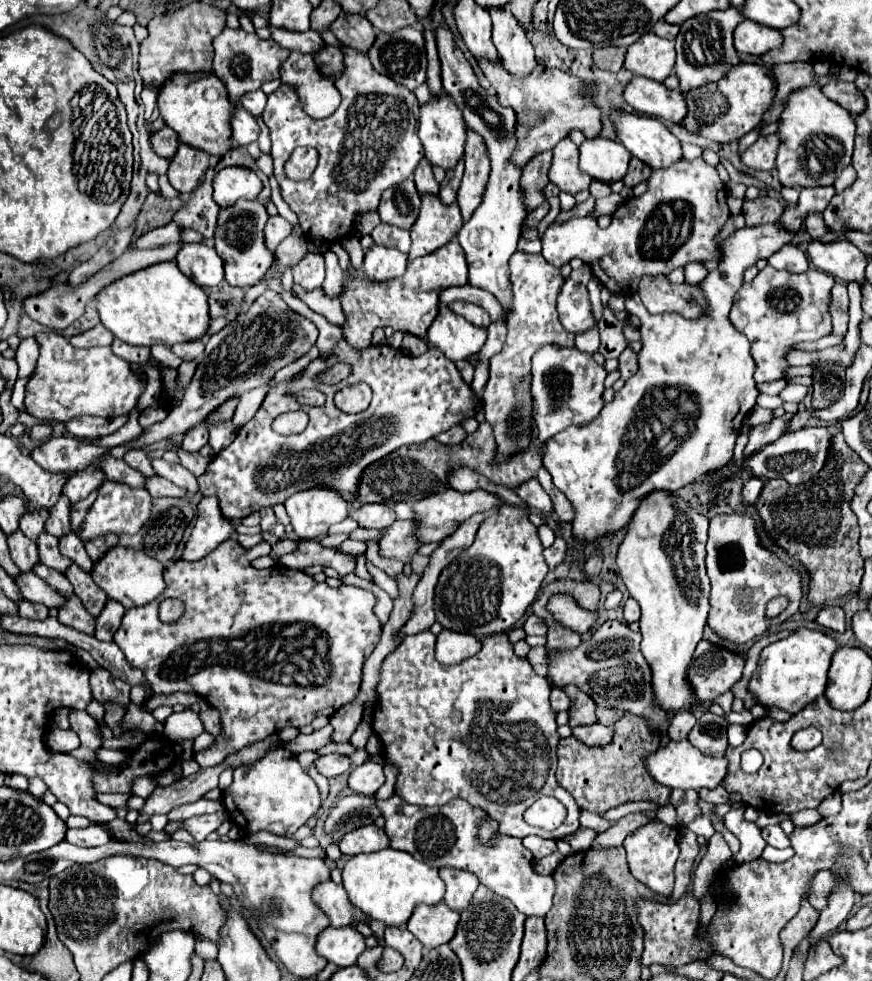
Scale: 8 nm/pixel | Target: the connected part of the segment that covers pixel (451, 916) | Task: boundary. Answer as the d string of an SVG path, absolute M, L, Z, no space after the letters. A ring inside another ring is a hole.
M443 902L435 906L419 904L407 922L407 930L423 944L425 950L431 950L453 938L457 922L459 914L451 912Z

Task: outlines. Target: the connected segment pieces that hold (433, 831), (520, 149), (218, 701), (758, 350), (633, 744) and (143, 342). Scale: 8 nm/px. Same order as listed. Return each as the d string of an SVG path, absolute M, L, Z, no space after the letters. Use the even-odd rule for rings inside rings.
M399 796L377 802L377 808L385 818L385 834L389 836L391 848L409 852L415 860L431 864L433 868L469 868L483 886L497 896L511 900L525 916L545 916L549 912L555 892L552 874L537 876L533 872L533 856L523 848L519 838L495 834L489 838L489 844L481 844L479 824L489 816L485 810L475 808L463 798L455 798L443 806L423 808L403 804Z
M479 60L479 66L487 80L491 82L497 100L501 106L509 106L517 114L517 124L515 124L515 136L517 136L517 146L509 158L509 162L517 168L525 168L529 160L541 152L553 150L559 140L567 138L571 130L583 132L587 140L595 140L601 136L603 122L601 122L601 108L595 106L591 94L587 94L589 84L583 84L577 76L571 76L559 68L547 68L547 66L537 66L527 80L515 80L503 64L491 64L487 60Z
M231 538L223 544L219 544L219 548L215 548L213 552L209 552L205 558L201 560L195 560L195 562L189 562L189 560L175 560L173 564L169 564L163 572L163 578L165 582L169 584L167 590L155 598L151 604L145 604L143 608L131 608L125 612L123 616L123 624L121 628L117 630L115 634L115 644L123 650L127 662L133 666L133 668L139 668L141 672L145 672L151 688L155 694L173 694L173 692L193 692L193 694L199 694L209 706L217 708L219 714L221 714L221 732L217 736L217 740L205 748L205 750L199 750L195 752L195 760L201 768L207 768L207 766L215 766L215 764L221 764L223 758L231 752L237 752L257 740L263 740L265 736L269 736L271 732L281 732L287 724L289 726L297 726L297 728L303 728L307 724L311 724L311 716L331 716L337 708L341 708L343 704L347 702L353 702L359 694L359 688L361 688L361 670L363 670L363 664L367 660L367 656L373 652L373 648L377 646L379 638L381 638L381 624L377 620L377 616L373 614L373 606L375 606L375 596L369 592L369 590L363 590L363 588L355 588L355 586L339 586L339 588L331 588L327 586L325 582L315 582L311 576L307 576L305 572L301 570L291 570L287 566L273 566L273 568L267 568L267 570L255 570L251 566L253 559L261 556L269 555L271 551L270 544L263 540L256 546L245 549L237 538ZM167 598L177 598L185 604L185 612L179 620L175 622L161 622L159 620L159 604ZM281 678L323 678L323 682L311 682L307 686L301 686L301 684L281 684Z
M765 266L751 282L745 282L735 294L729 320L751 342L755 356L757 383L773 382L785 378L787 352L803 340L819 340L831 334L831 288L835 280L821 270L809 268L803 274L791 274L787 270L775 270Z
M625 712L621 720L615 722L615 736L611 744L603 748L587 748L583 742L573 736L559 740L559 766L557 766L557 782L571 792L577 806L581 810L591 810L595 814L603 814L615 806L633 800L653 800L671 804L671 788L655 782L645 768L647 756L655 754L659 748L659 736L649 734L647 720Z
M175 260L161 262L151 268L145 268L145 270L139 270L139 272L133 272L129 276L115 280L113 284L109 284L107 288L103 288L97 294L97 310L99 310L103 326L109 328L115 338L119 338L131 346L147 346L147 348L157 346L157 344L171 348L173 344L199 340L199 338L207 336L209 322L211 322L205 290L201 286L197 286L193 280L189 280L179 270Z

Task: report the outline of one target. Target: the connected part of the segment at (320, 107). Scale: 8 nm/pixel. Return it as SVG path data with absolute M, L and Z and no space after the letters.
M291 52L281 68L281 82L295 88L303 110L311 118L327 118L341 104L335 82L319 72L313 56Z

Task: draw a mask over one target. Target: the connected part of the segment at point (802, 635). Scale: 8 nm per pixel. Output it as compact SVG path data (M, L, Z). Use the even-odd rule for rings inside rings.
M801 628L793 632L789 638L769 644L761 652L761 662L755 674L749 680L747 690L753 694L757 704L765 708L781 708L789 714L801 712L809 702L825 692L827 684L827 668L833 652L837 650L837 642L823 632Z

